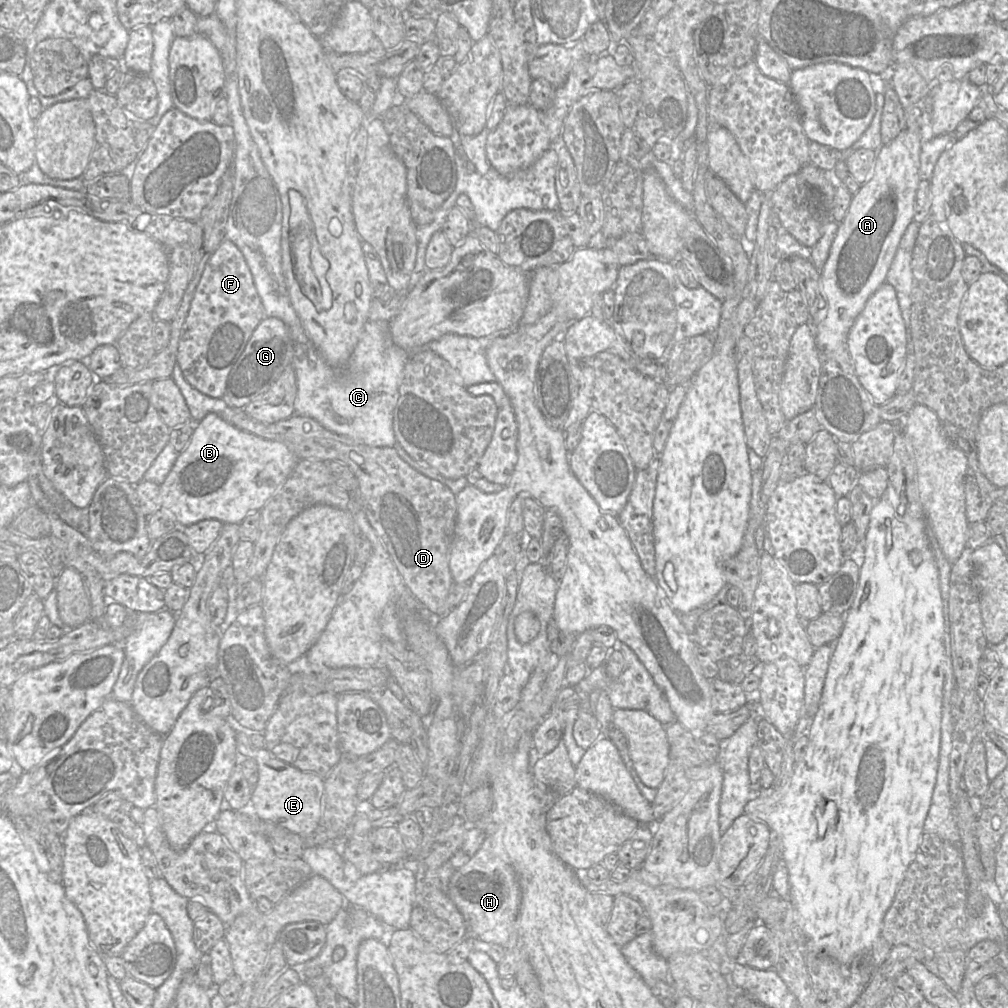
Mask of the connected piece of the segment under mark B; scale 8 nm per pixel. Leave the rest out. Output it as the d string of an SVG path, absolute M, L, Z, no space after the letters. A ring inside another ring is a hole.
M208 413L195 429L190 441L179 453L174 466L160 486L160 506L167 510L179 527L214 519L223 524L240 524L253 512L260 512L294 470L299 458L283 443L265 440L240 430L215 413Z

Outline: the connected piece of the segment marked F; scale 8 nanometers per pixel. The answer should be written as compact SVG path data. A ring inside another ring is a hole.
M224 239L206 263L181 330L176 363L186 381L207 396L222 398L234 363L264 318L243 253L231 240Z

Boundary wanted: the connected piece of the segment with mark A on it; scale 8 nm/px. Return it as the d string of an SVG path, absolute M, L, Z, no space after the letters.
M905 129L901 131L900 134L891 142L885 145L882 145L876 152L873 169L872 169L871 175L869 176L869 179L867 180L865 184L861 185L861 187L859 188L859 191L856 193L856 195L852 197L852 200L848 208L848 211L845 215L845 218L843 219L841 223L839 223L838 231L830 247L829 256L827 258L827 261L824 267L820 271L821 287L822 287L824 296L827 300L827 305L828 305L827 315L821 323L817 324L816 326L813 326L815 330L816 344L819 350L822 351L823 355L837 350L840 346L846 346L846 340L847 340L848 334L852 326L854 325L857 317L859 316L859 314L862 312L863 308L865 307L866 302L886 280L888 269L895 256L901 237L903 236L907 226L913 221L916 190L921 180L919 177L920 150L921 150L922 141L925 139L926 136L927 134L923 134L923 131L912 132L912 131L908 131L907 129Z

